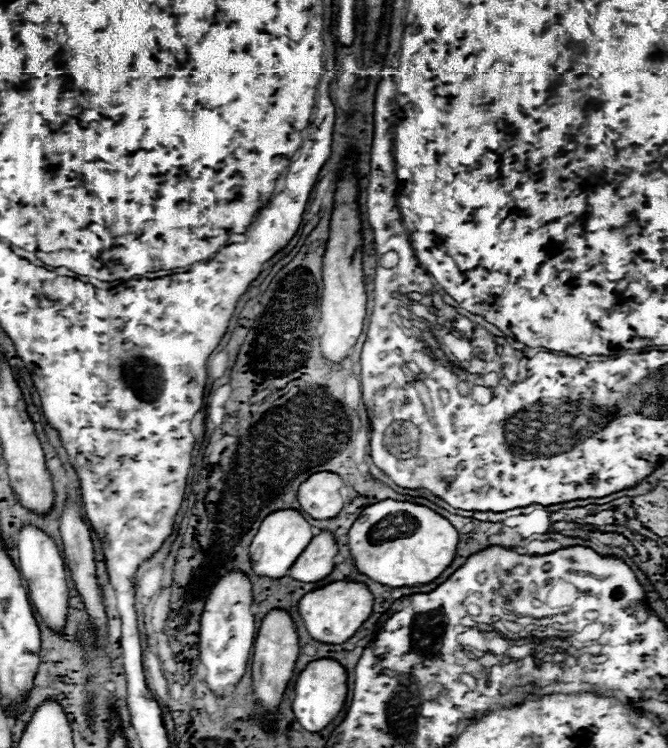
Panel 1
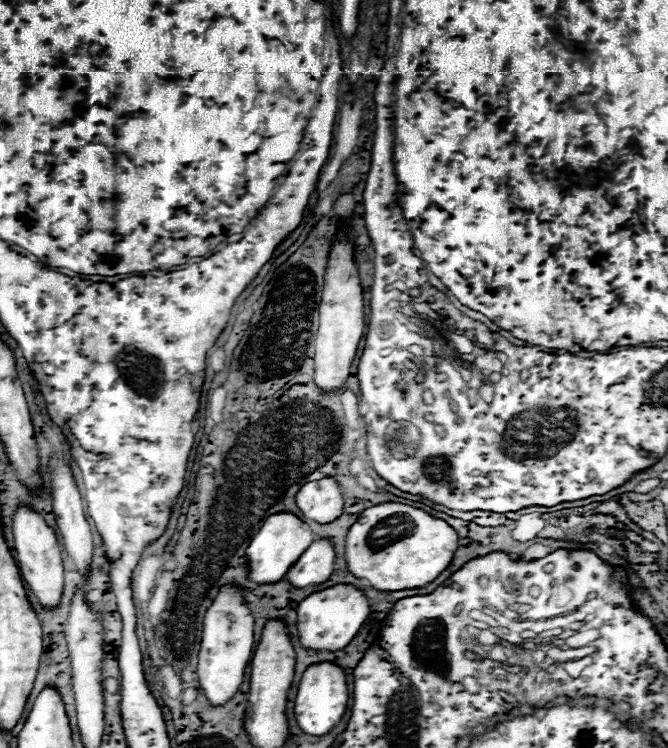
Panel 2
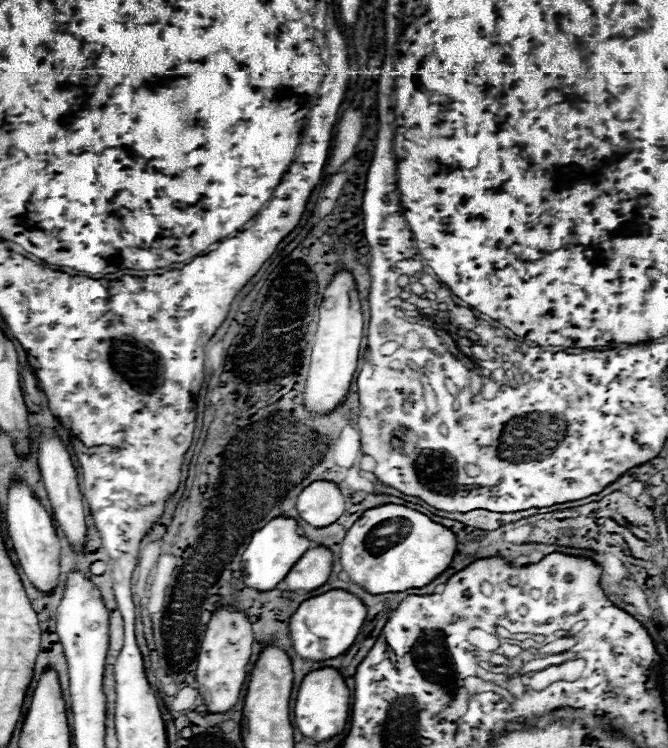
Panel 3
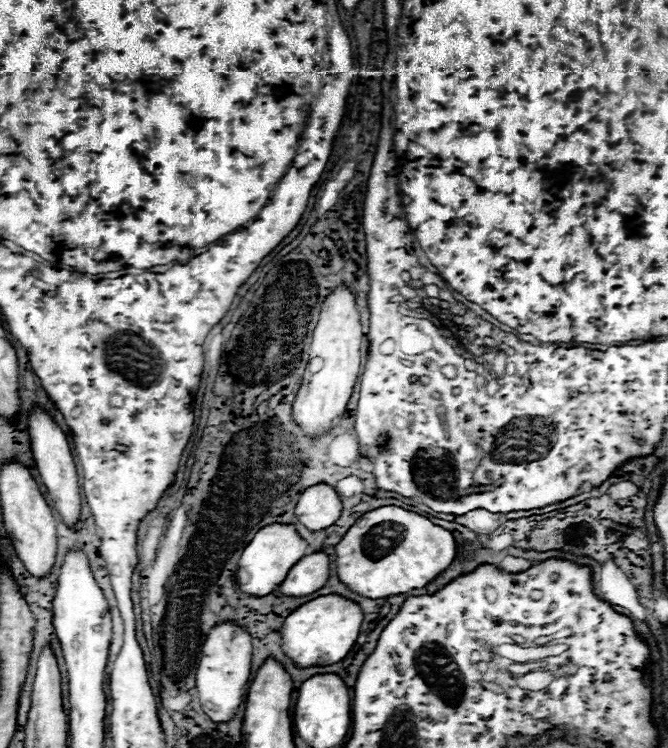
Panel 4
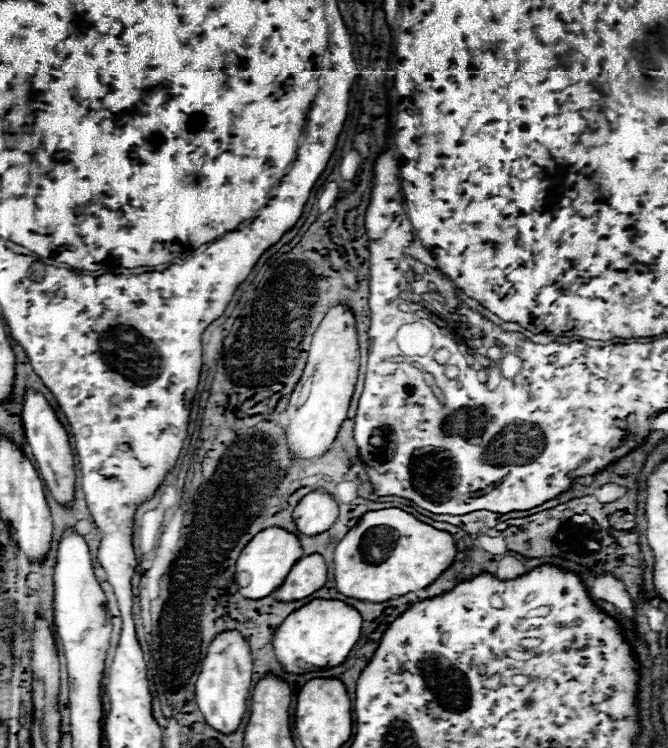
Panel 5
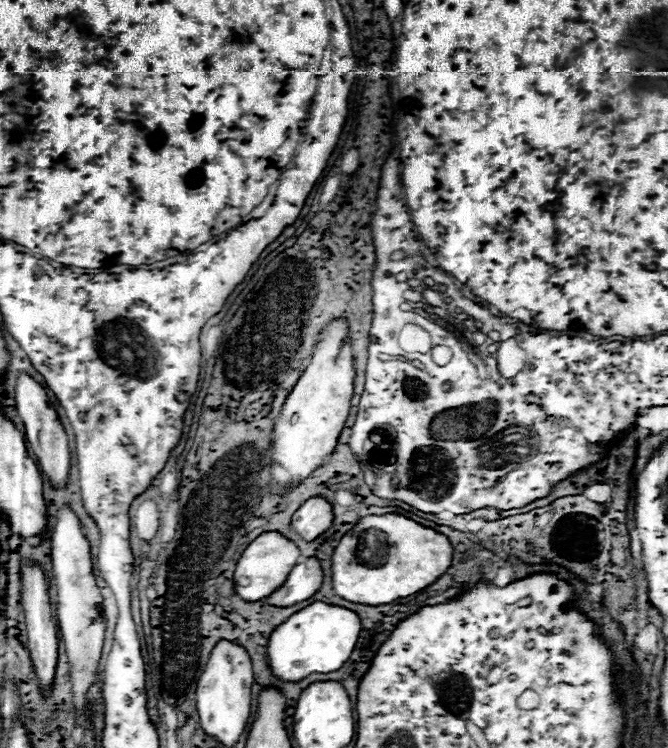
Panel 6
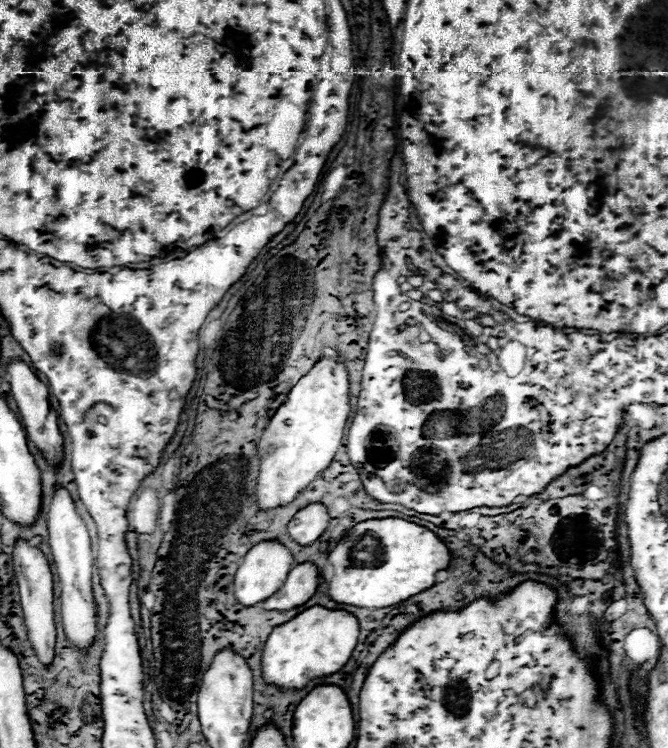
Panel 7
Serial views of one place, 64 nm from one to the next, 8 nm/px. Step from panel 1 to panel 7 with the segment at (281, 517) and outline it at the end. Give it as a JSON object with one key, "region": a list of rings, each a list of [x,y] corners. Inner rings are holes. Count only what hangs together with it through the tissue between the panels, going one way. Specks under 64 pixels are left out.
{"region":[[[264,540],[254,544],[246,556],[244,562],[238,566],[236,576],[234,576],[234,596],[240,604],[244,606],[252,606],[258,604],[262,600],[266,600],[268,596],[272,596],[272,592],[276,592],[280,588],[280,584],[284,584],[288,572],[294,568],[294,558],[292,552],[280,544],[278,540]]]}

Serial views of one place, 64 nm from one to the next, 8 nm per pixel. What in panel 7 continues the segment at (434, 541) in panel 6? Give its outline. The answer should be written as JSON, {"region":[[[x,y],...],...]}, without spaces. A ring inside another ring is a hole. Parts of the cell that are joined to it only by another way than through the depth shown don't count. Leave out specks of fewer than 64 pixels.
{"region":[[[382,518],[382,520],[364,520],[356,524],[330,552],[328,562],[332,564],[334,576],[328,580],[328,594],[340,604],[352,604],[360,608],[386,608],[400,604],[418,592],[436,584],[436,574],[446,570],[450,564],[450,550],[440,536],[432,530],[418,526],[402,518]]]}

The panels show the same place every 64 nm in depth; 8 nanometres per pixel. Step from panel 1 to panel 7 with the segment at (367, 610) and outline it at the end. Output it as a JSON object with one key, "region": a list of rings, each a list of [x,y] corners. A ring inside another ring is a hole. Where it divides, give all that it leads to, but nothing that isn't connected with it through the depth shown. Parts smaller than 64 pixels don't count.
{"region":[[[318,604],[310,606],[272,630],[262,652],[262,676],[266,682],[278,684],[282,688],[302,688],[312,678],[338,672],[352,656],[358,634],[360,624],[354,614],[330,610]]]}

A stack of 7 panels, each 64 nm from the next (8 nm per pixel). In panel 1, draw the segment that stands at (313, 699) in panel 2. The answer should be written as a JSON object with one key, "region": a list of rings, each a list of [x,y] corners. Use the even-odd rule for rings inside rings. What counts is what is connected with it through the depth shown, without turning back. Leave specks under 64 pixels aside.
{"region":[[[312,660],[294,682],[294,700],[292,710],[300,726],[308,732],[320,732],[326,728],[342,710],[348,696],[348,676],[340,662],[336,660]]]}

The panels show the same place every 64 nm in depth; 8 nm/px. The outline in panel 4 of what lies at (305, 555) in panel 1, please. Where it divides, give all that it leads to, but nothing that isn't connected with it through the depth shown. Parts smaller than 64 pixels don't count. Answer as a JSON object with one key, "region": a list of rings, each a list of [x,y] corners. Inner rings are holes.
{"region":[[[326,552],[306,554],[292,572],[288,572],[288,580],[280,584],[278,592],[286,596],[306,596],[320,590],[330,574],[330,558]]]}

